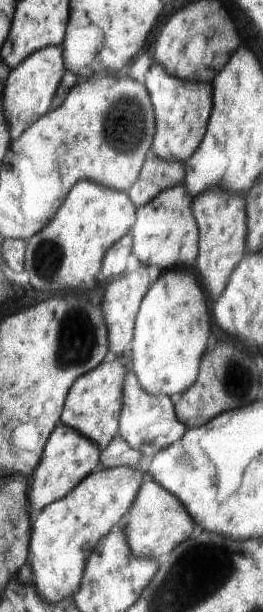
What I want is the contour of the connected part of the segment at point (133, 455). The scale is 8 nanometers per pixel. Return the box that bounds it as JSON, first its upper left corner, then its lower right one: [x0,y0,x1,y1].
[99,433,146,469]

